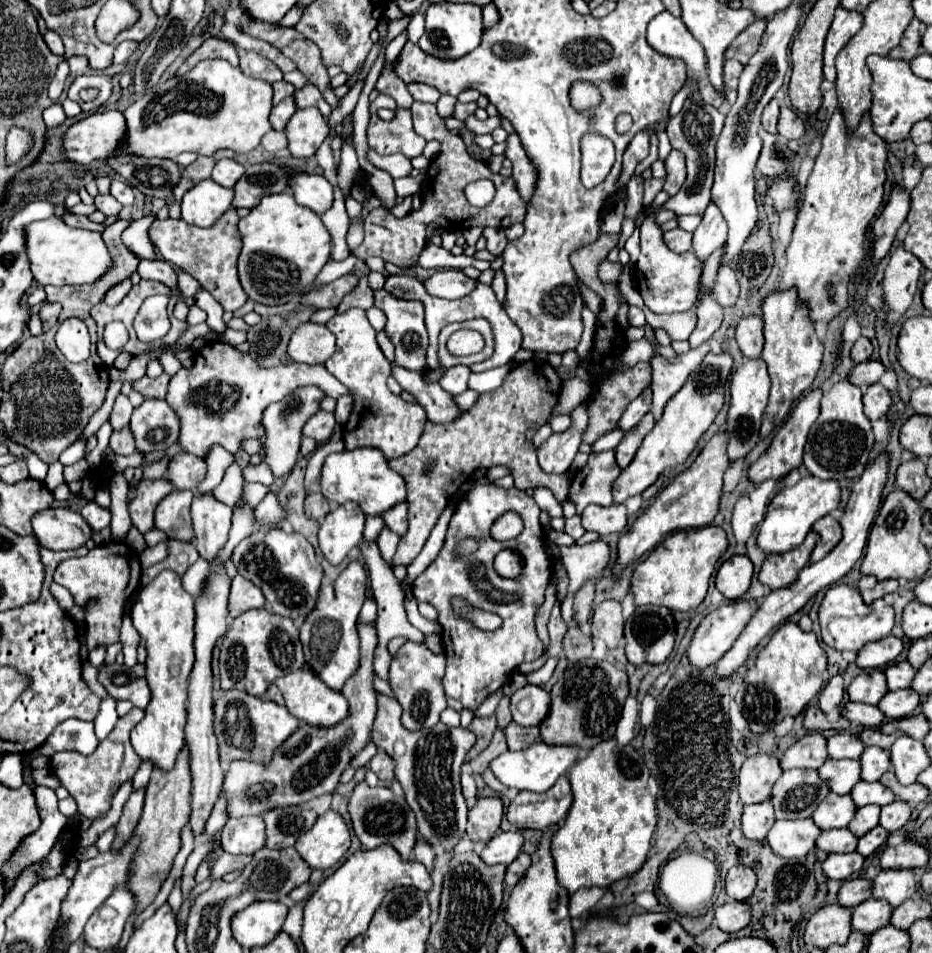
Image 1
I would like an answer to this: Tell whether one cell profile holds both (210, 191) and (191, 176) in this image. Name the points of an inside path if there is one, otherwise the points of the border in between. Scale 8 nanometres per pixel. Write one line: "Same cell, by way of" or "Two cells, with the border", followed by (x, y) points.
Two cells, with the border (179, 202), (183, 199), (185, 192), (188, 192), (195, 184), (211, 177)

